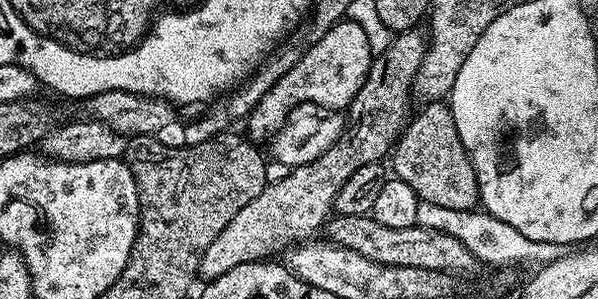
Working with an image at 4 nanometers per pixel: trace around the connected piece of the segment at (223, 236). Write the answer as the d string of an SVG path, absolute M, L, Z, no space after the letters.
M417 30L396 33L393 41L374 55L359 94L355 94L348 106L345 132L327 154L319 154L315 162L288 169L284 173L286 176L274 184L273 181L266 183L259 198L251 198L251 202L243 206L231 222L227 222L215 242L207 246L207 254L203 254L199 273L202 281L218 280L227 274L227 270L235 270L235 266L276 257L273 256L276 252L284 253L292 246L316 237L330 219L333 202L339 190L343 190L343 182L347 182L359 166L376 164L390 155L407 123L413 80L427 47L426 37L419 33Z

